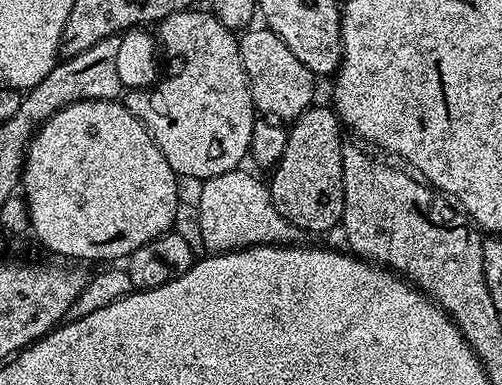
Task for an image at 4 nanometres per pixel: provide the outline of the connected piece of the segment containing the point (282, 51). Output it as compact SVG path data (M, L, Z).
M249 27L239 34L240 58L248 76L252 106L257 114L281 123L291 123L314 104L317 78L294 56L294 51L267 27Z

